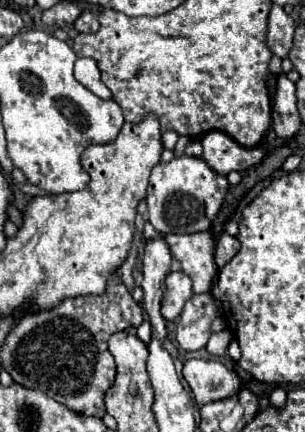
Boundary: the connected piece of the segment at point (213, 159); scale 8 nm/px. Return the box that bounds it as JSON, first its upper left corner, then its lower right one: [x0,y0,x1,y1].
[201,131,265,175]

